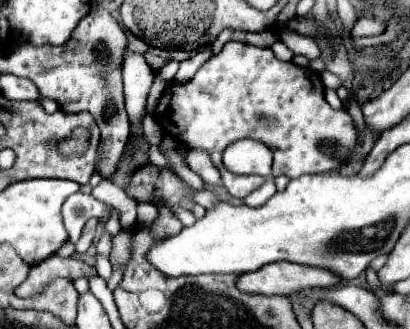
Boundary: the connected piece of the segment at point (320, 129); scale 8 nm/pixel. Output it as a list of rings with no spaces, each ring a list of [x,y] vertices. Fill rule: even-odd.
[[[235,41],[227,43],[219,55],[203,63],[203,67],[197,71],[197,75],[189,83],[183,83],[183,85],[173,83],[171,87],[167,87],[167,93],[159,103],[157,121],[169,135],[185,141],[189,147],[205,149],[211,155],[211,161],[215,163],[215,167],[221,171],[221,179],[227,191],[239,199],[247,197],[251,191],[261,187],[261,181],[243,179],[243,175],[235,175],[223,167],[221,155],[225,147],[233,141],[239,141],[245,137],[263,141],[273,151],[273,157],[275,157],[273,175],[275,177],[287,175],[289,179],[297,179],[307,173],[309,175],[325,173],[335,167],[341,167],[343,163],[349,161],[349,155],[357,141],[357,131],[349,113],[345,109],[331,109],[331,105],[325,101],[319,73],[309,69],[309,77],[307,77],[305,69],[297,67],[291,61],[277,59],[269,47],[253,47],[253,45],[235,43]],[[165,101],[171,101],[167,109],[163,105]]]

